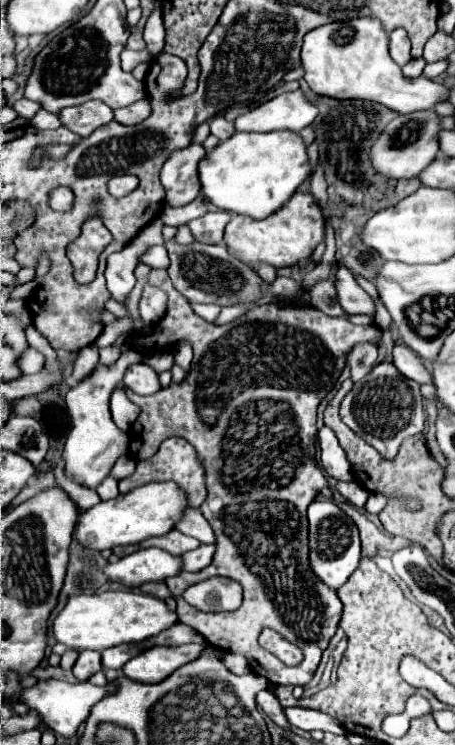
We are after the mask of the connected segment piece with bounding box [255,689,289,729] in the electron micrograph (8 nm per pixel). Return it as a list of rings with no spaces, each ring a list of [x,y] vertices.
[[[269,689],[259,691],[257,697],[255,697],[255,701],[257,701],[257,705],[259,705],[259,707],[261,707],[261,709],[263,709],[279,727],[289,729],[289,723],[287,723],[285,715],[283,715],[283,707],[279,705],[277,697],[273,695],[273,691],[269,691]]]

